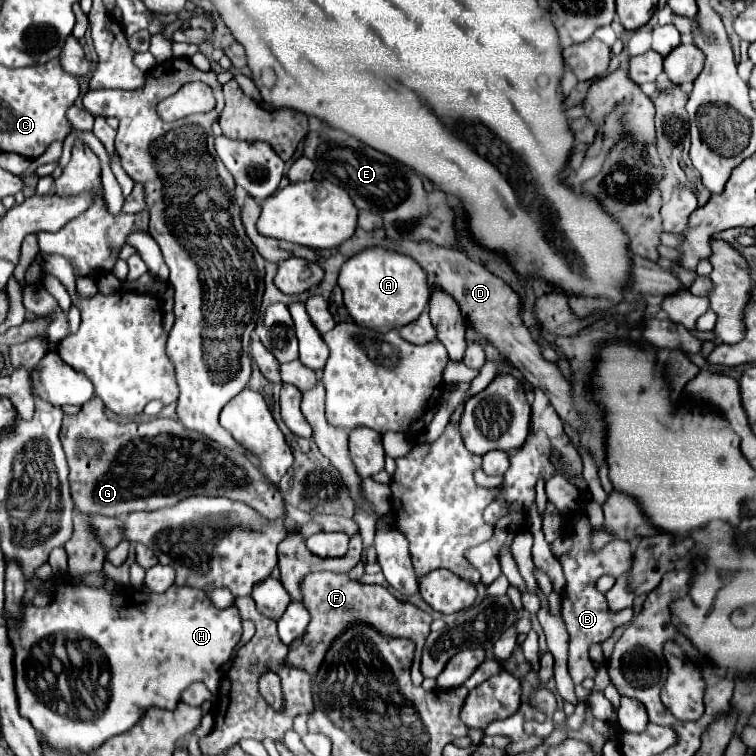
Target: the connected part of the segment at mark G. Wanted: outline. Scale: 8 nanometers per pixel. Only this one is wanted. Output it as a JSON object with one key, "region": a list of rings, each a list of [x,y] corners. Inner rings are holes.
{"region":[[[93,397],[77,415],[63,417],[59,439],[71,469],[71,497],[81,513],[125,517],[135,511],[171,507],[191,495],[211,495],[243,501],[267,519],[285,517],[277,487],[263,479],[251,459],[185,429],[177,419],[155,417],[145,423],[117,423],[105,415],[103,401]],[[83,441],[99,443],[99,453],[95,457],[87,455]]]}

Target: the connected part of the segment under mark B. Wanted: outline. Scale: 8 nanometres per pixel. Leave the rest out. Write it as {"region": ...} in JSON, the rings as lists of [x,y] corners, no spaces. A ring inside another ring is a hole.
{"region":[[[585,511],[571,513],[565,521],[565,533],[571,539],[571,549],[561,557],[563,573],[567,579],[565,593],[563,593],[563,621],[569,631],[569,673],[573,683],[581,683],[587,677],[595,677],[595,667],[593,661],[589,659],[589,645],[593,643],[603,643],[605,639],[611,637],[611,633],[619,625],[627,625],[633,617],[633,609],[625,611],[611,611],[607,607],[607,599],[601,591],[597,591],[595,583],[601,575],[621,575],[625,569],[631,567],[633,555],[631,555],[631,545],[627,541],[611,541],[607,547],[593,549],[593,527],[589,523],[589,517]]]}

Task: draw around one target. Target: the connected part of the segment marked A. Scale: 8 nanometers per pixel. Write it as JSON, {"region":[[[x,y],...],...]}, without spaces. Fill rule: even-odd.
{"region":[[[369,247],[349,257],[339,271],[339,287],[343,289],[345,307],[353,321],[379,333],[415,321],[425,311],[431,297],[427,273],[421,265],[413,257],[383,247]]]}

